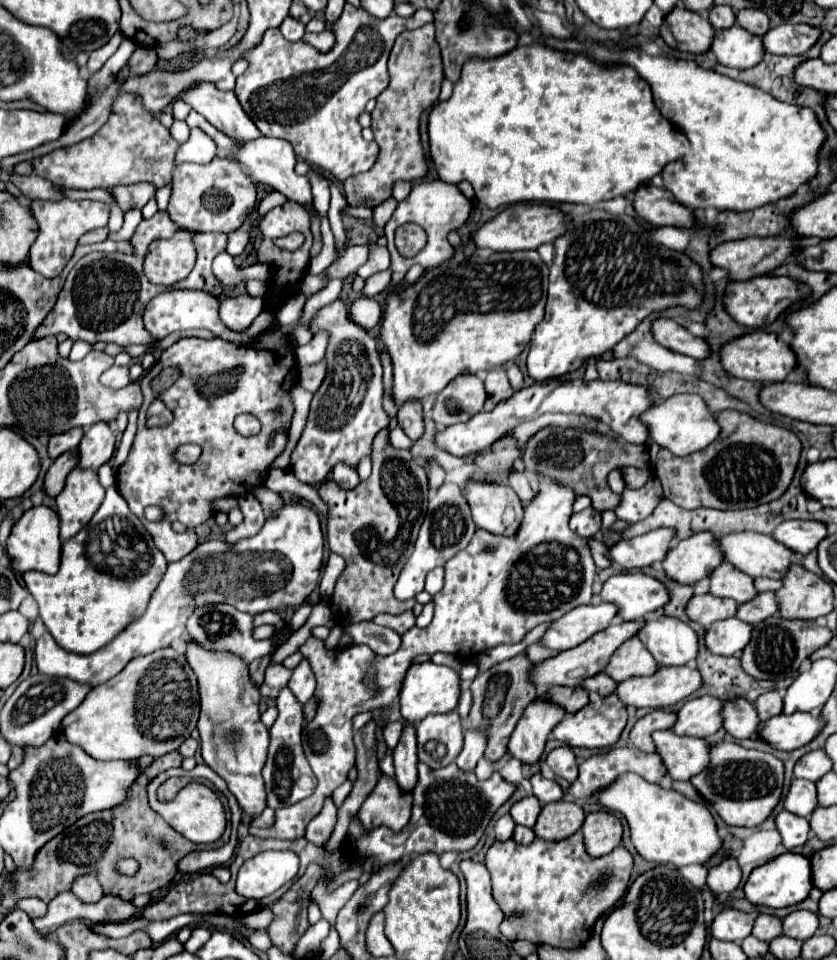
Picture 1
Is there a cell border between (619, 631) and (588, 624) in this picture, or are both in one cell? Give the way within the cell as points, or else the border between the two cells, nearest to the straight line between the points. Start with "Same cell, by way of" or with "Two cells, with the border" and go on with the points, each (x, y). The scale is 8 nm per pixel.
Two cells, with the border (561, 651), (575, 648), (587, 642), (594, 634), (607, 630), (608, 626), (611, 626), (611, 623), (618, 618)

